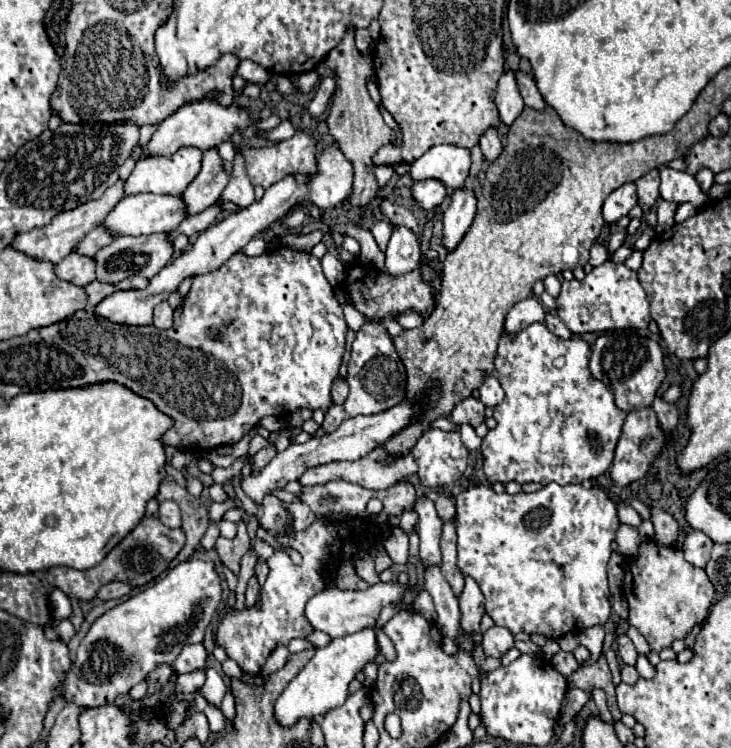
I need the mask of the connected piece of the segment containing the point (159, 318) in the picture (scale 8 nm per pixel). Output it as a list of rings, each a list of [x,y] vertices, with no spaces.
[[[161,302],[161,304],[155,306],[153,326],[155,326],[155,328],[161,328],[161,330],[173,326],[173,308],[169,306],[169,302]]]

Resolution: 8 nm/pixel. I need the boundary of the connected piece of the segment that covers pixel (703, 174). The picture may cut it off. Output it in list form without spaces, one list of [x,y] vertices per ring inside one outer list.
[[[701,168],[701,172],[695,174],[695,180],[697,180],[697,184],[701,186],[701,190],[703,190],[705,194],[709,194],[709,190],[711,190],[711,186],[713,186],[713,182],[715,182],[715,174],[709,172],[709,168]]]

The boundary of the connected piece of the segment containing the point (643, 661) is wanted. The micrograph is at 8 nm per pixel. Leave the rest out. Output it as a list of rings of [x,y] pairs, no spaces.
[[[639,654],[639,658],[637,658],[637,664],[635,664],[635,668],[637,668],[637,672],[639,672],[639,676],[643,676],[643,678],[651,678],[653,674],[655,674],[655,668],[647,662],[647,658],[643,656],[643,654]]]

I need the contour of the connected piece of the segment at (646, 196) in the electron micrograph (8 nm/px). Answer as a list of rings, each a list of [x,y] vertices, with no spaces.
[[[651,170],[649,174],[641,176],[637,182],[637,196],[639,206],[643,210],[649,210],[659,200],[659,170]]]

